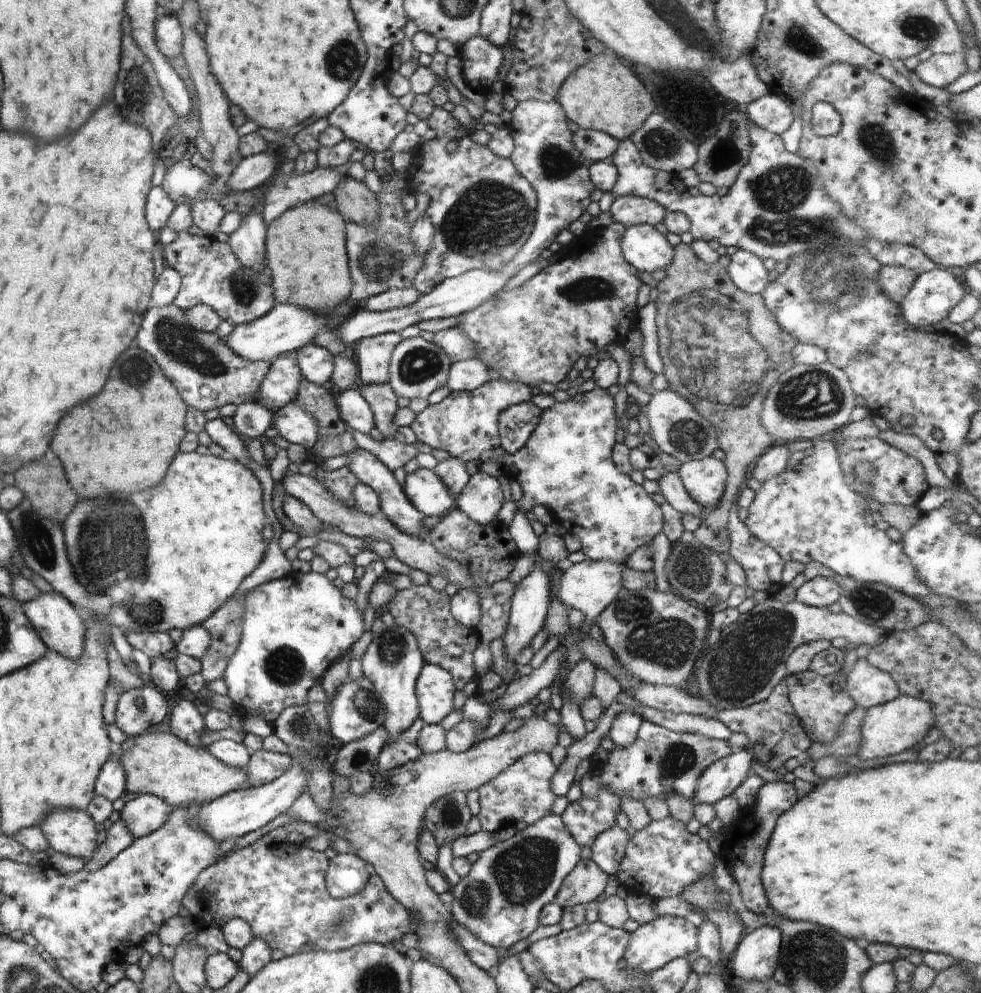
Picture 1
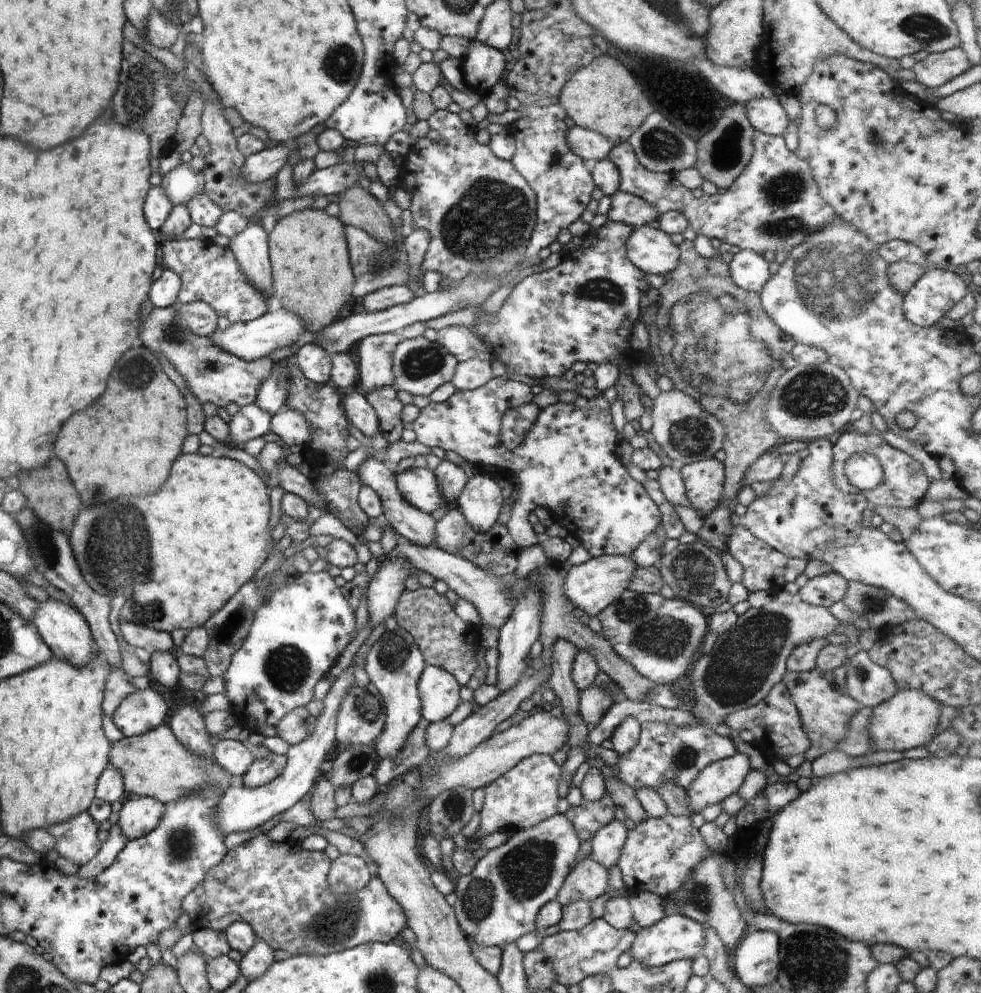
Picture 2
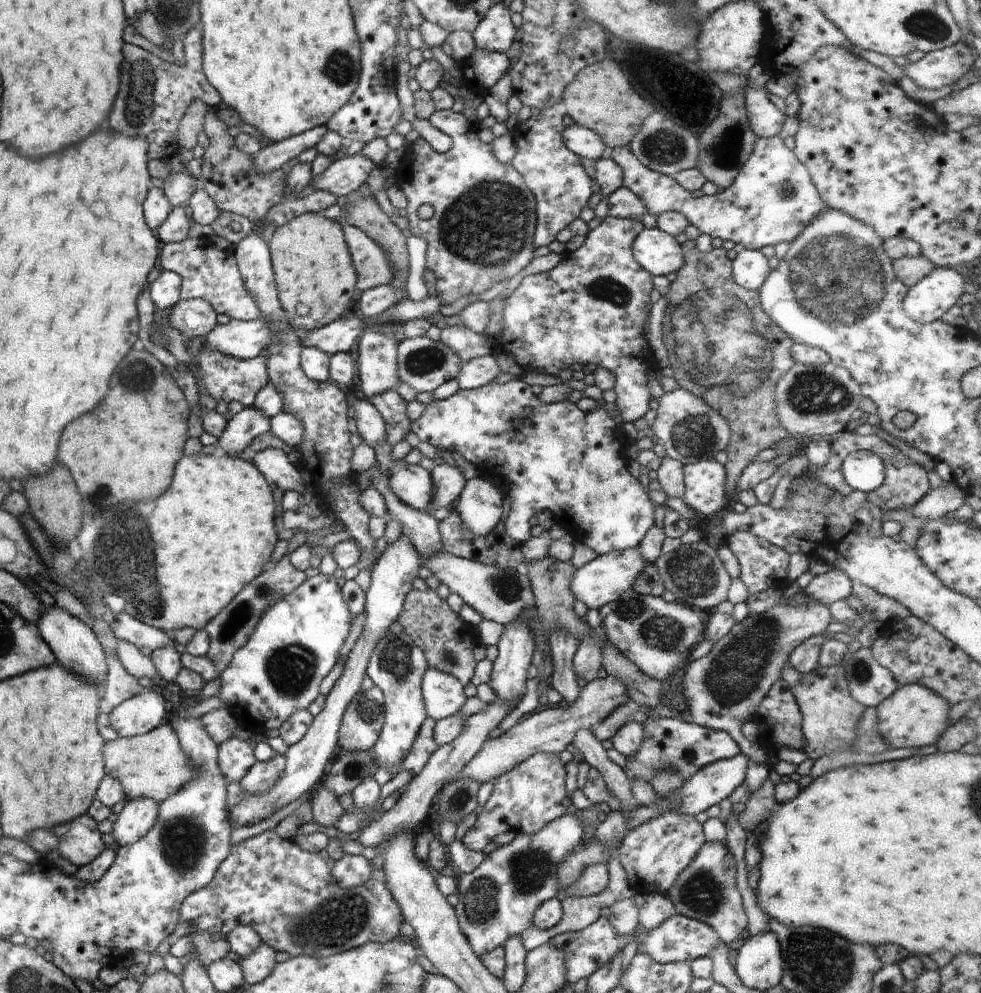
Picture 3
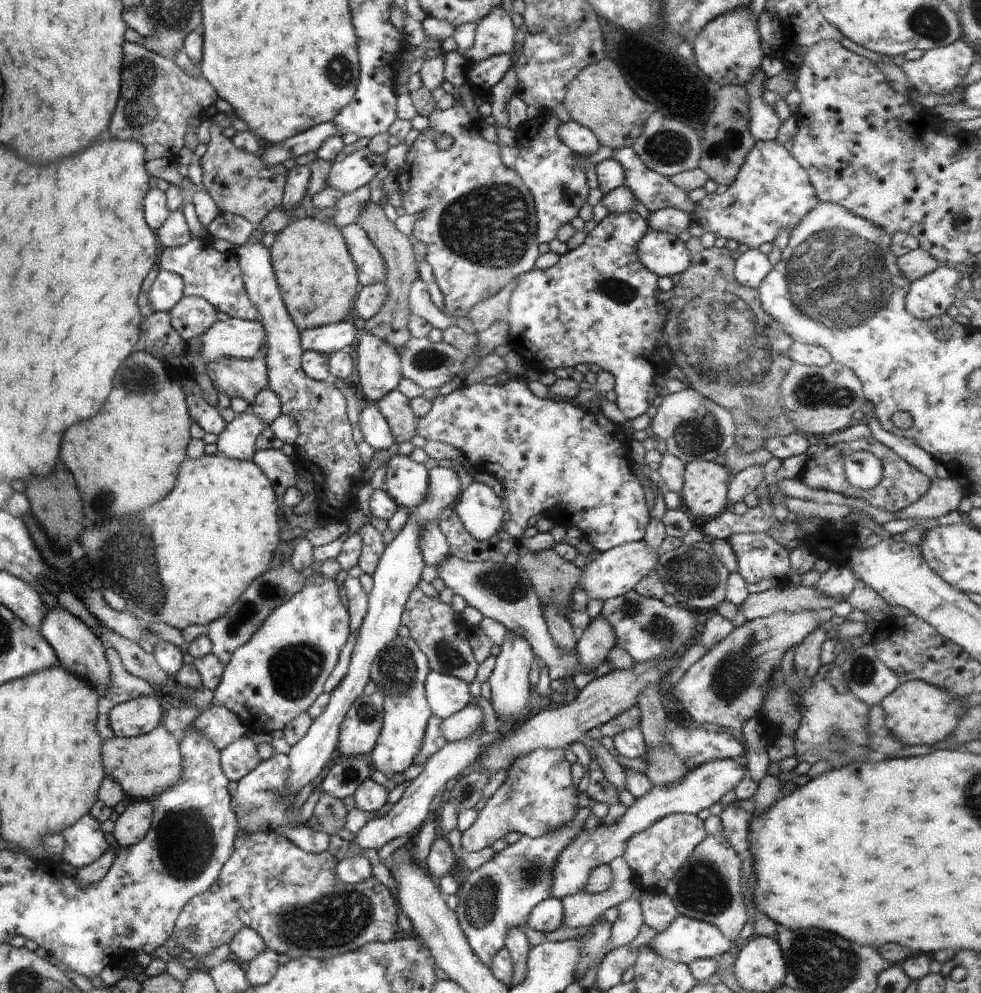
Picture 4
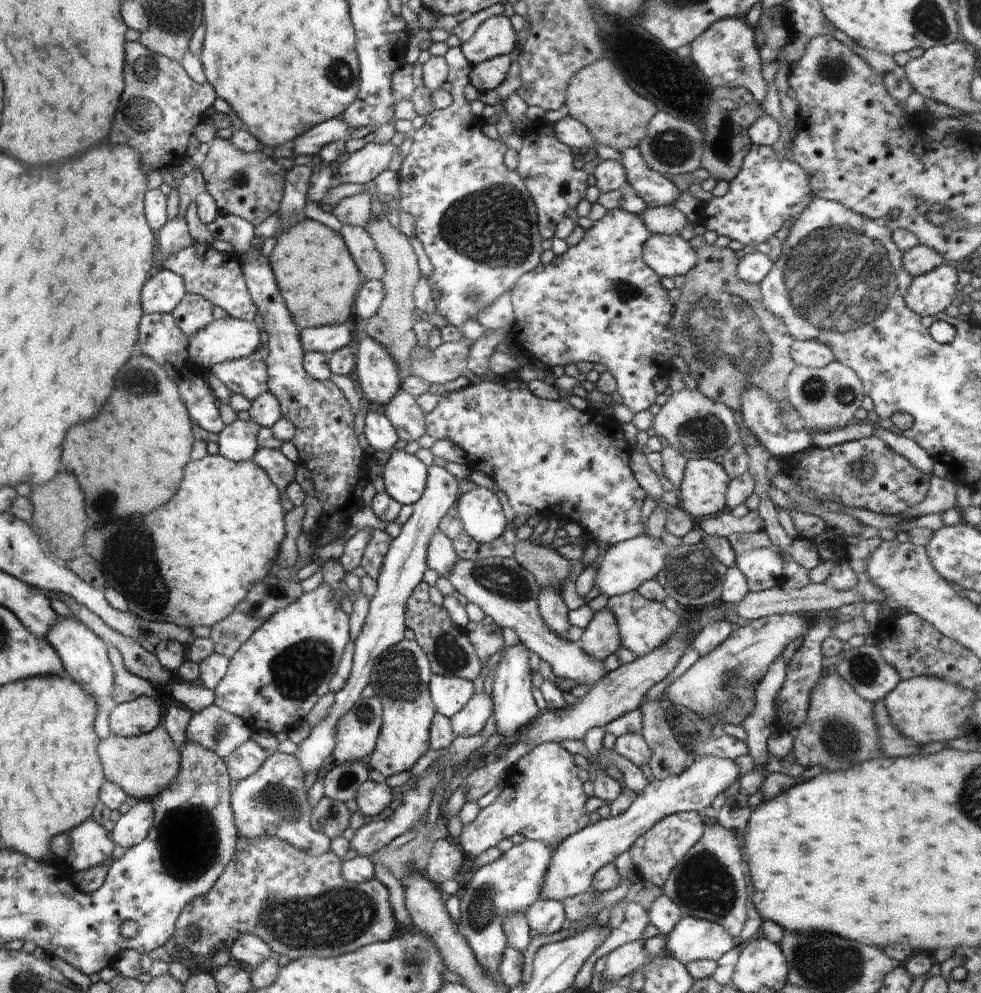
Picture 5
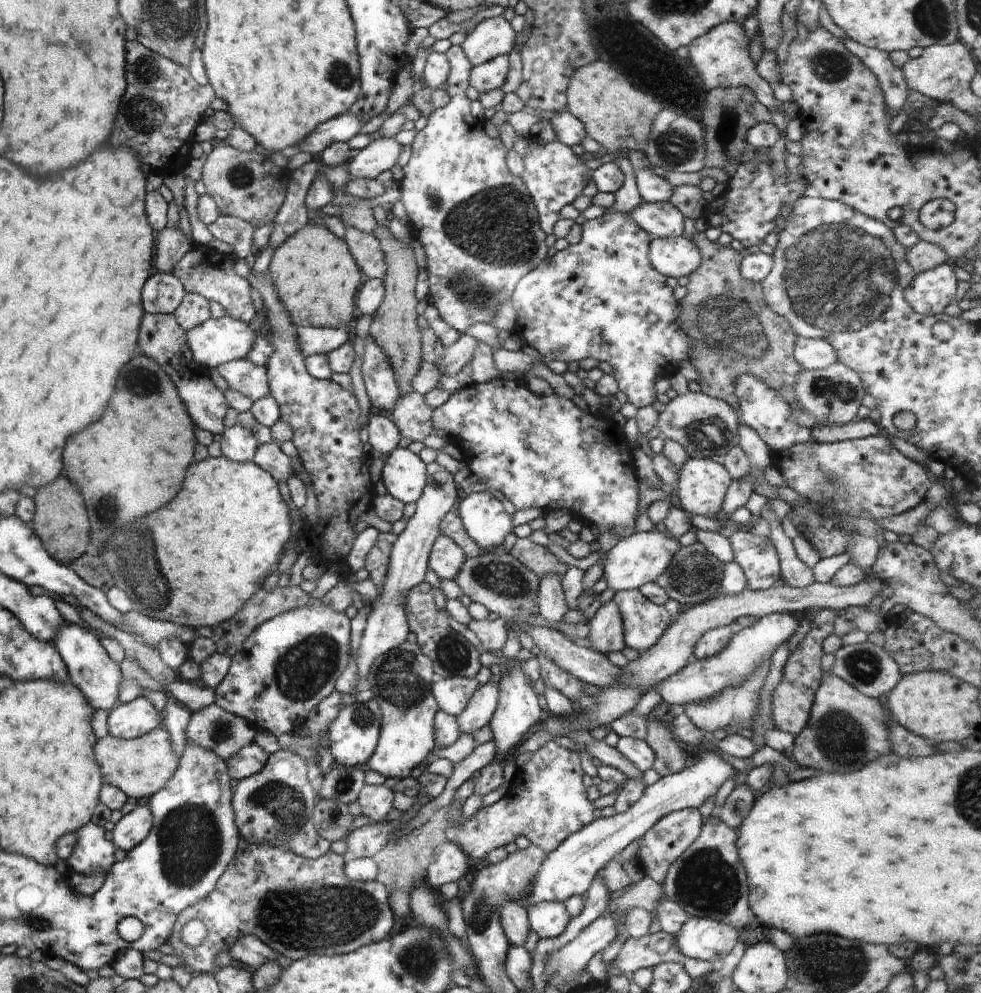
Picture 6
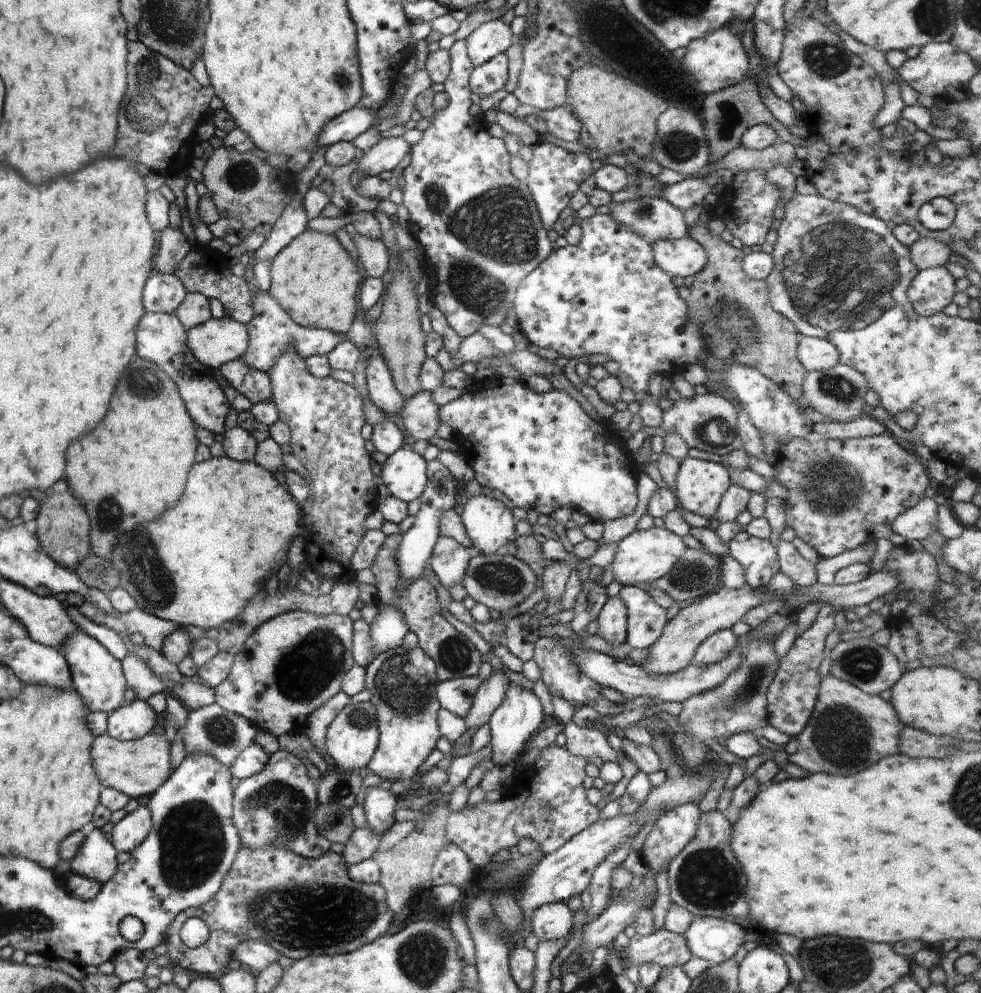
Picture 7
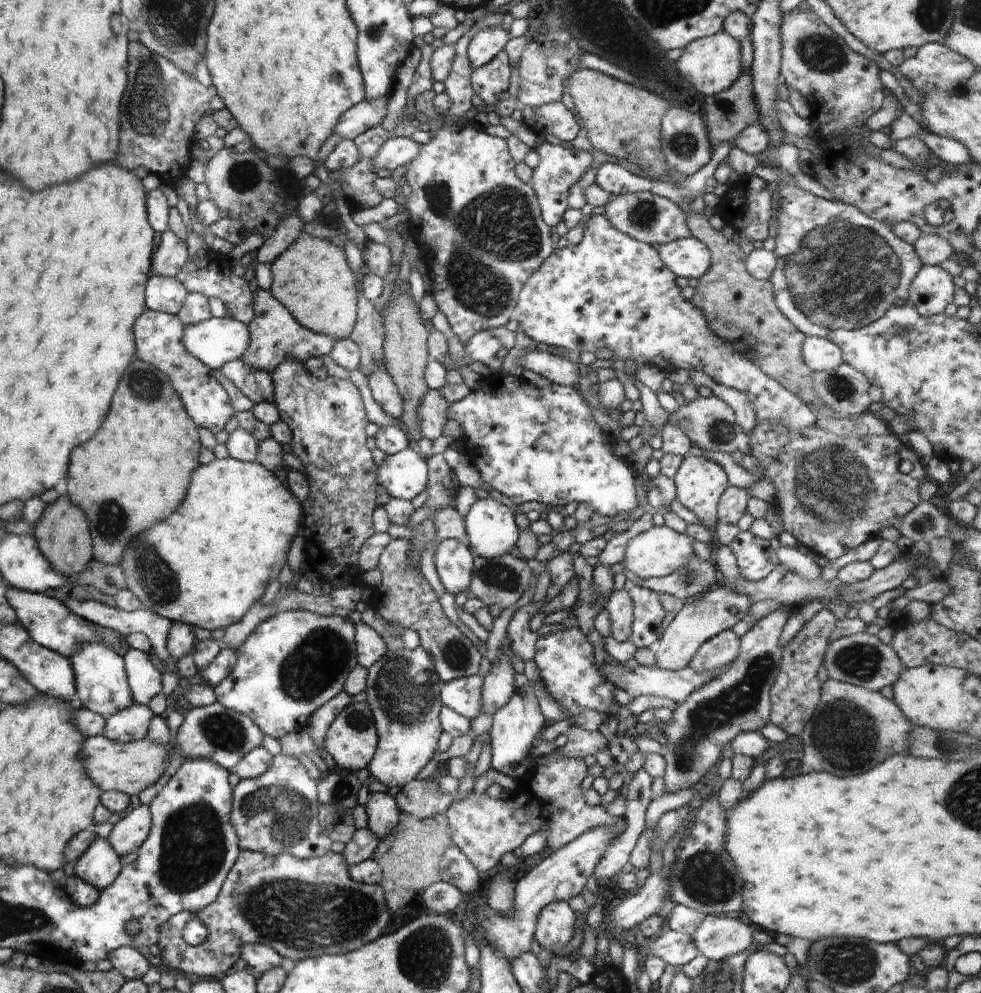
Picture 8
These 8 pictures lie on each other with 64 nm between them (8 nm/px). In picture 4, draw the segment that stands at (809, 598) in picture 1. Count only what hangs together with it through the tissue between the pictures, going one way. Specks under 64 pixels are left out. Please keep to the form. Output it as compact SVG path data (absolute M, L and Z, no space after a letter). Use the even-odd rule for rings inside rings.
M832 563L815 586L826 596L846 598L854 590L857 578L848 566Z

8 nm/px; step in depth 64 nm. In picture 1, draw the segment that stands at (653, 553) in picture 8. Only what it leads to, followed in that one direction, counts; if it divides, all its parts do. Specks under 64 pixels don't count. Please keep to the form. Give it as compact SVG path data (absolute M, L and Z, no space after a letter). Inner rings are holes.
M585 560L580 564L570 566L562 572L557 589L557 600L561 601L570 609L579 610L585 617L585 627L592 627L597 624L598 616L614 601L618 592L623 588L622 570L626 564L616 565L609 561Z

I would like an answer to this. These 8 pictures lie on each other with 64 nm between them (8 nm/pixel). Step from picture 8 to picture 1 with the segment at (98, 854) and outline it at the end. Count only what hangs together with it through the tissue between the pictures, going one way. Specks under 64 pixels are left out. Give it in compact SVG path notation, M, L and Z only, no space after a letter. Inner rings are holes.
M75 808L54 810L39 826L57 853L88 860L96 848L96 830L88 811Z

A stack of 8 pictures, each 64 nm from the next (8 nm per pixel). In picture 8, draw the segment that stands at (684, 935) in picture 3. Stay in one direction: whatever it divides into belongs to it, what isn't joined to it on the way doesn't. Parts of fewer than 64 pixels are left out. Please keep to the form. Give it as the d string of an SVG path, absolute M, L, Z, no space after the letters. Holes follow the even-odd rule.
M705 916L691 938L699 955L709 962L719 962L733 955L752 950L754 926L742 924L735 918Z

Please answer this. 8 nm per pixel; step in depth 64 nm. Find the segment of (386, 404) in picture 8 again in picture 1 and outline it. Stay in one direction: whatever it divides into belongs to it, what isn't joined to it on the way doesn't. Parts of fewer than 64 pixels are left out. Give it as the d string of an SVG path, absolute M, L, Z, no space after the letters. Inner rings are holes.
M385 333L360 340L356 345L360 384L386 383L394 348L403 339L398 333Z

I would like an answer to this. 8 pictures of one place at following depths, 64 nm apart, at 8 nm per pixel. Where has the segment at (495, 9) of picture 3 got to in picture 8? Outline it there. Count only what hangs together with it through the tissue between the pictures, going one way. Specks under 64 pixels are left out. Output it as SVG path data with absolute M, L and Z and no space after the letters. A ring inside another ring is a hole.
M500 25L485 27L474 34L467 49L471 68L478 69L491 62L511 40L511 35Z

